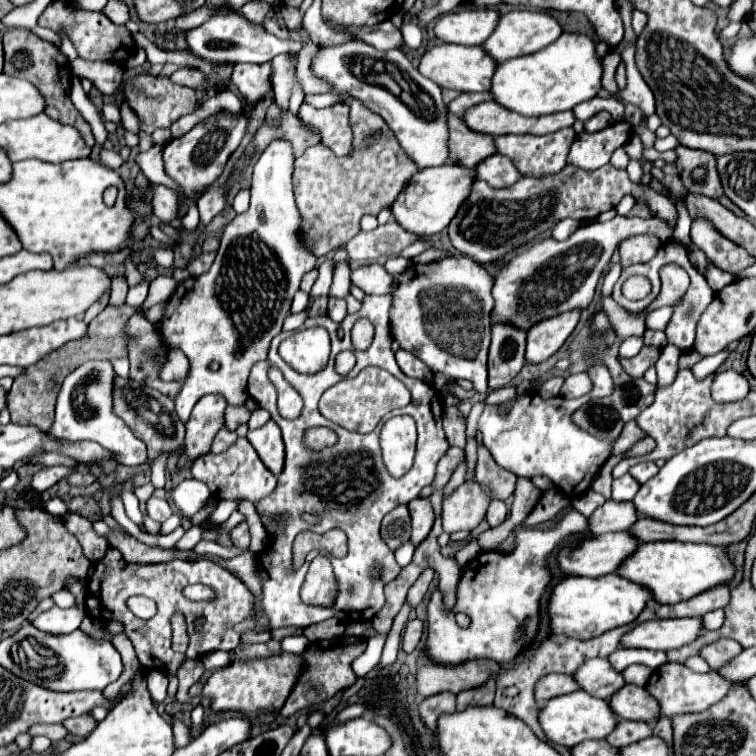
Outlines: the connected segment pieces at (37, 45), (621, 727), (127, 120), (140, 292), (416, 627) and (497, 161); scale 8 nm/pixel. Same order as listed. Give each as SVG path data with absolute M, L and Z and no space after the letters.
M10 29L2 35L2 43L4 43L4 73L12 75L12 77L20 77L30 81L40 95L46 101L44 113L64 125L72 125L74 129L80 131L80 135L84 137L88 147L94 147L94 135L90 131L90 125L86 123L86 119L80 115L80 111L72 105L70 101L70 79L72 79L72 69L70 69L70 61L66 59L66 55L52 43L40 39L38 35L34 35L32 31L26 29Z
M618 719L614 731L606 737L606 741L612 747L624 747L628 743L636 743L640 739L646 739L648 735L652 735L652 727L644 721L628 721L628 719Z
M126 103L120 107L120 113L122 113L122 123L124 123L124 127L126 127L128 131L132 131L132 133L138 133L136 117L134 117L134 113L130 113L130 107L128 107Z
M142 279L138 285L130 287L130 291L128 291L128 297L126 297L126 303L128 303L128 305L132 305L132 307L136 307L136 305L142 305L148 295L150 282L151 280L149 279Z
M420 619L408 621L408 627L405 628L402 639L402 648L406 652L413 651L417 647L418 643L420 643L422 633L424 633L424 621L420 621Z
M490 155L488 159L480 161L474 169L478 179L486 181L492 187L508 187L520 179L520 173L516 173L512 161L504 159L504 155Z

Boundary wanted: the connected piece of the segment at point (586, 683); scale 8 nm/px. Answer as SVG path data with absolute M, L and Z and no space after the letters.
M600 657L584 661L576 669L574 679L582 691L600 699L608 699L612 691L618 691L624 685L622 673L618 673L608 659L600 659Z

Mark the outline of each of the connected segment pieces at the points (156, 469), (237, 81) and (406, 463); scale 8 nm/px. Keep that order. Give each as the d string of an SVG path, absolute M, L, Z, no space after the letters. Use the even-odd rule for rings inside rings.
M160 455L160 457L154 459L154 463L152 463L152 485L154 485L156 489L162 489L162 487L164 487L166 461L168 461L168 455Z
M252 63L234 65L232 83L236 85L236 89L246 99L250 99L250 101L260 99L270 89L272 67L270 67L270 63L264 63L264 65L252 65Z
M388 419L380 433L384 463L390 475L404 475L410 471L416 451L416 425L412 419Z

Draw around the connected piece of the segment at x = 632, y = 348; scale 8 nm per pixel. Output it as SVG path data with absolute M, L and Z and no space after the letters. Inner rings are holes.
M628 337L622 345L620 345L620 349L618 349L618 355L622 355L622 357L634 357L634 355L638 355L638 351L642 349L642 337Z

